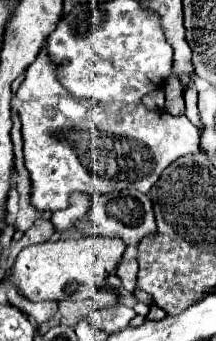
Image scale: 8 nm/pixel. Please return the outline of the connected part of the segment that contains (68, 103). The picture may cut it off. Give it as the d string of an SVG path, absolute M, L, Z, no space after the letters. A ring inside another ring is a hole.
M41 49L41 55L27 67L25 81L21 83L19 91L19 117L23 123L23 143L25 143L25 167L31 173L33 189L31 189L31 203L39 211L57 211L69 205L69 193L85 191L89 195L109 193L109 191L123 191L135 189L147 193L151 185L159 179L163 169L167 169L173 161L185 155L197 155L199 149L199 129L185 117L173 117L167 111L149 111L143 105L133 107L133 111L119 111L107 113L103 105L93 101L77 101L73 99L57 81L53 65Z

